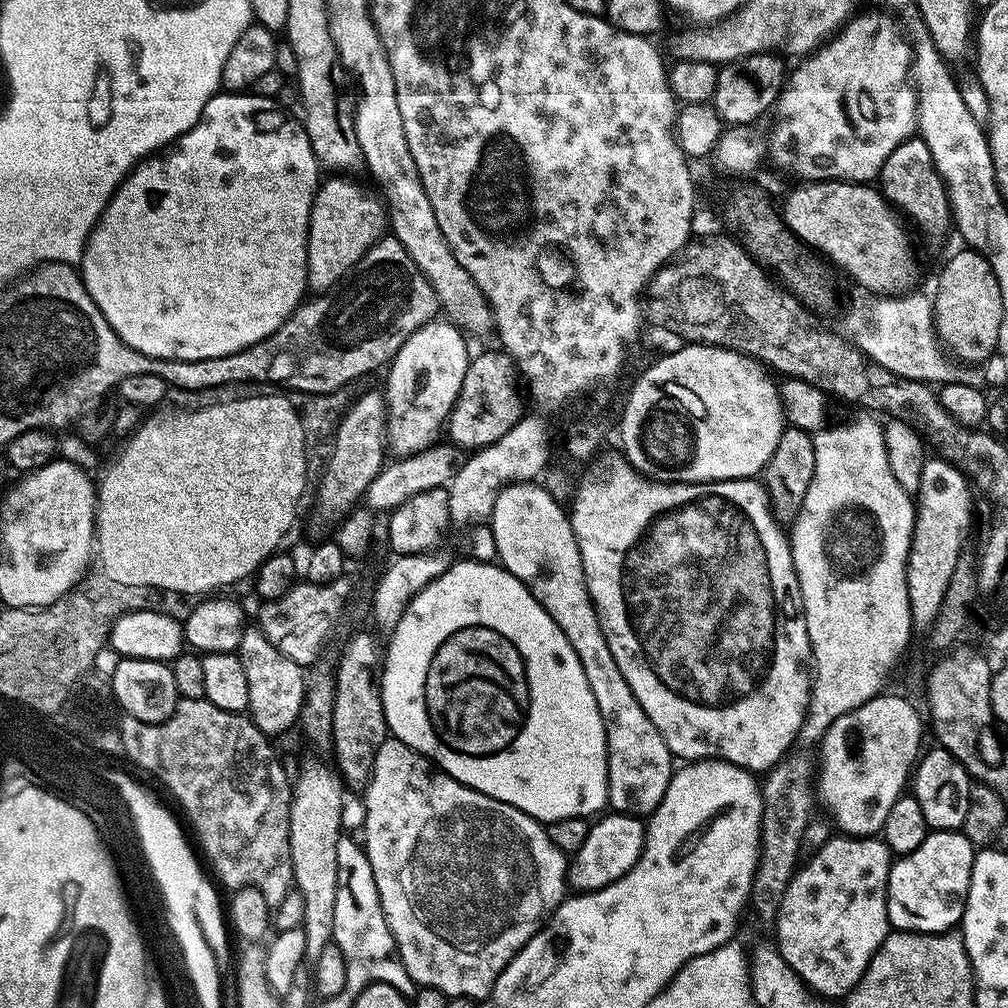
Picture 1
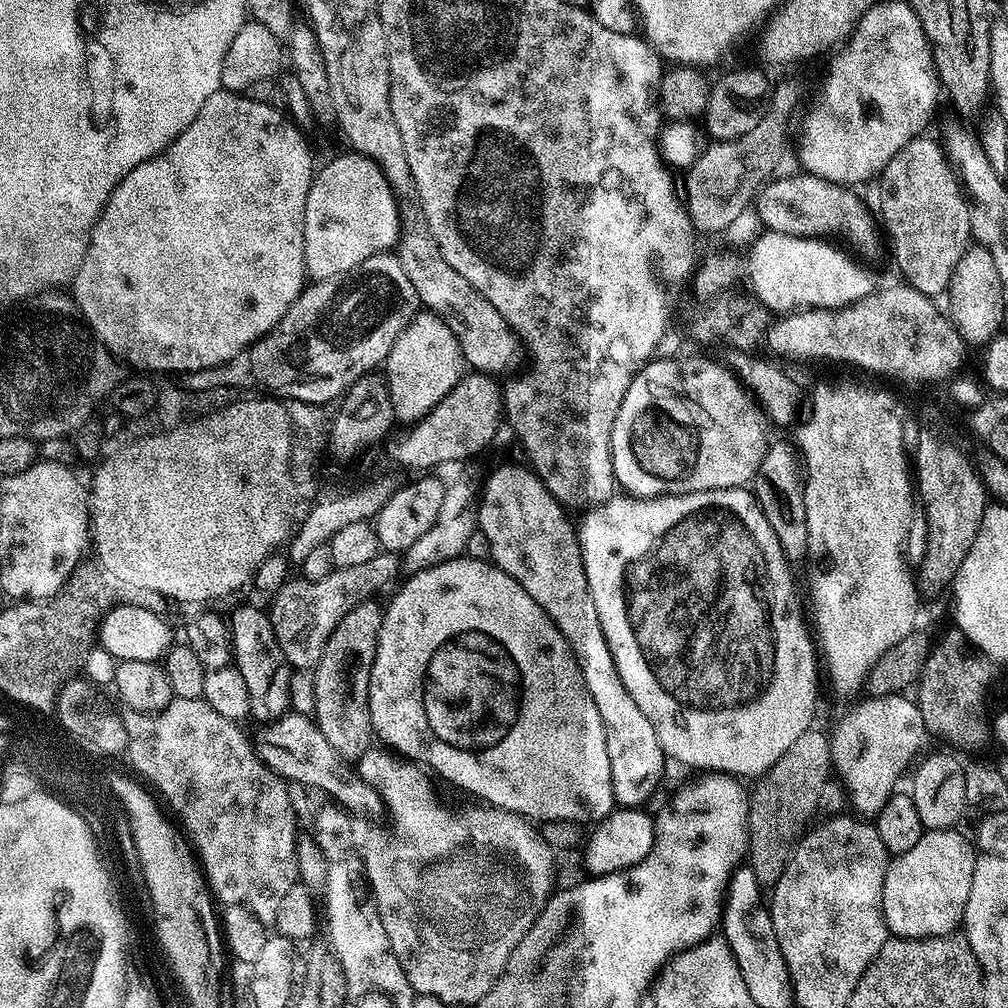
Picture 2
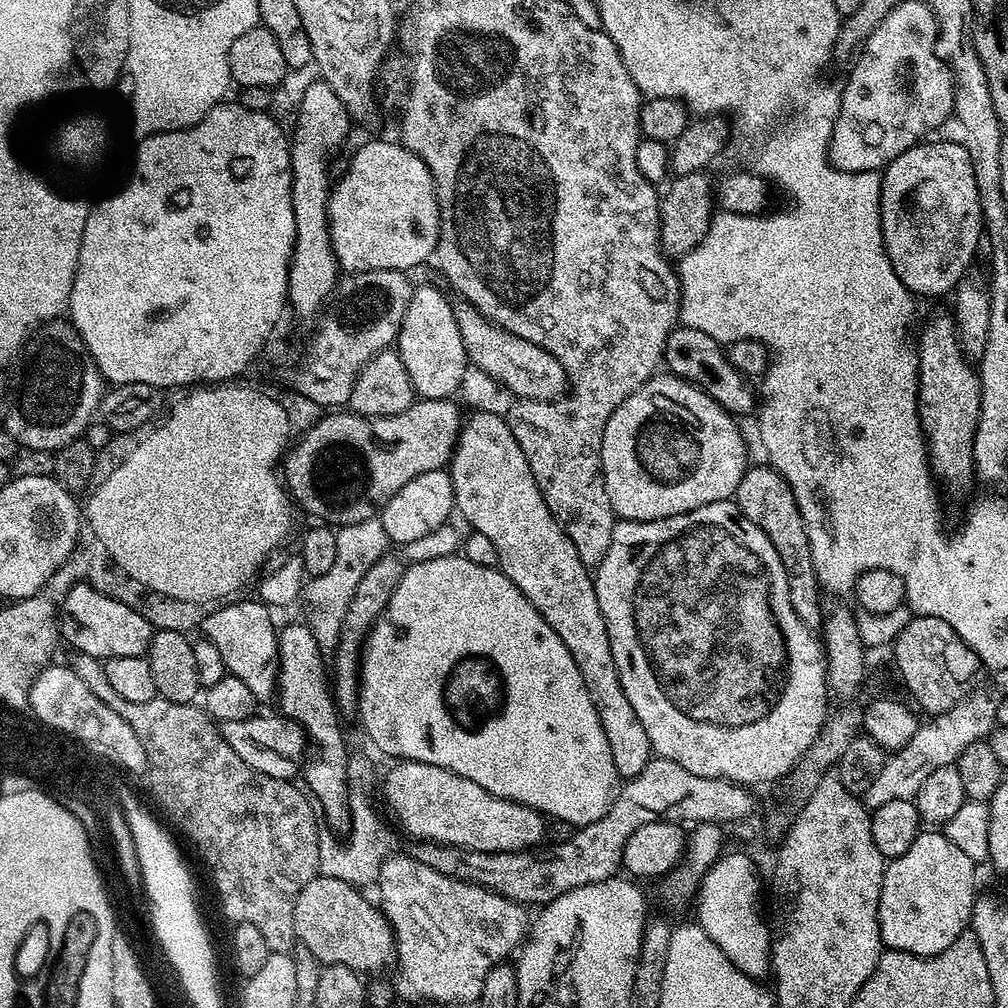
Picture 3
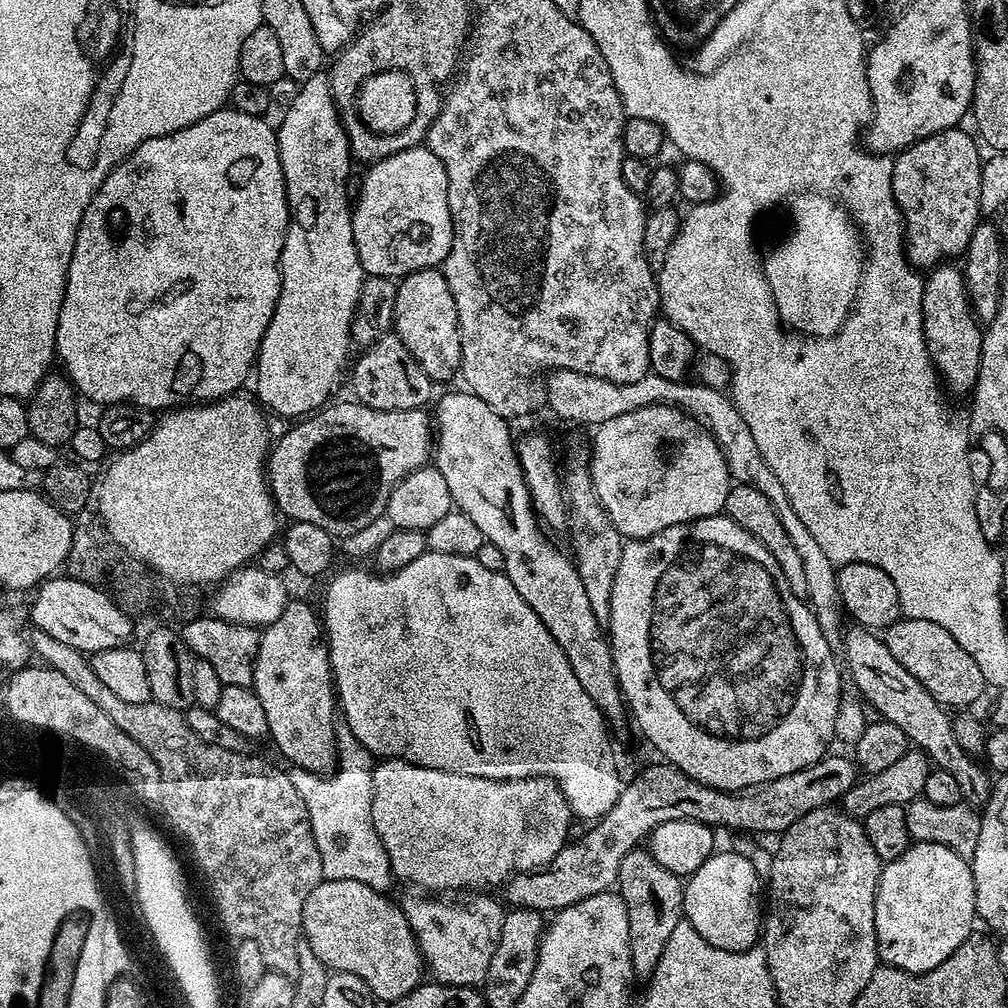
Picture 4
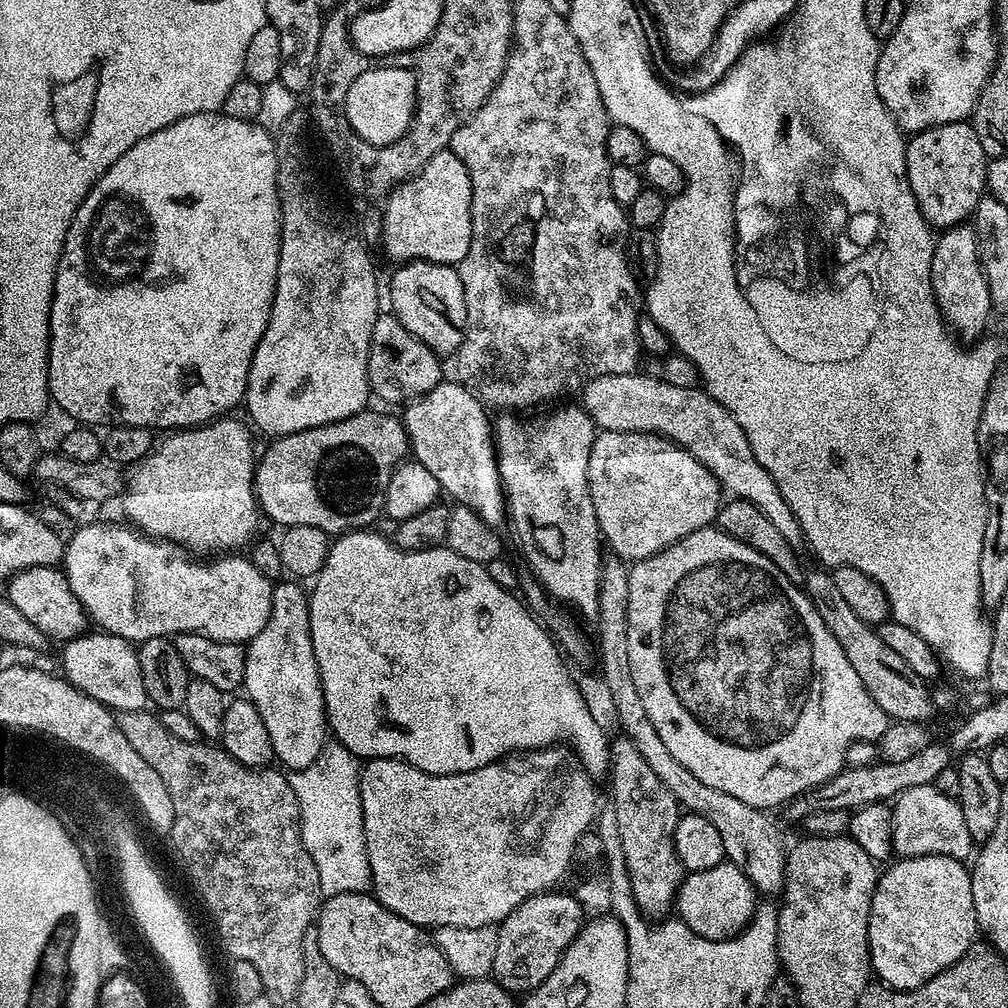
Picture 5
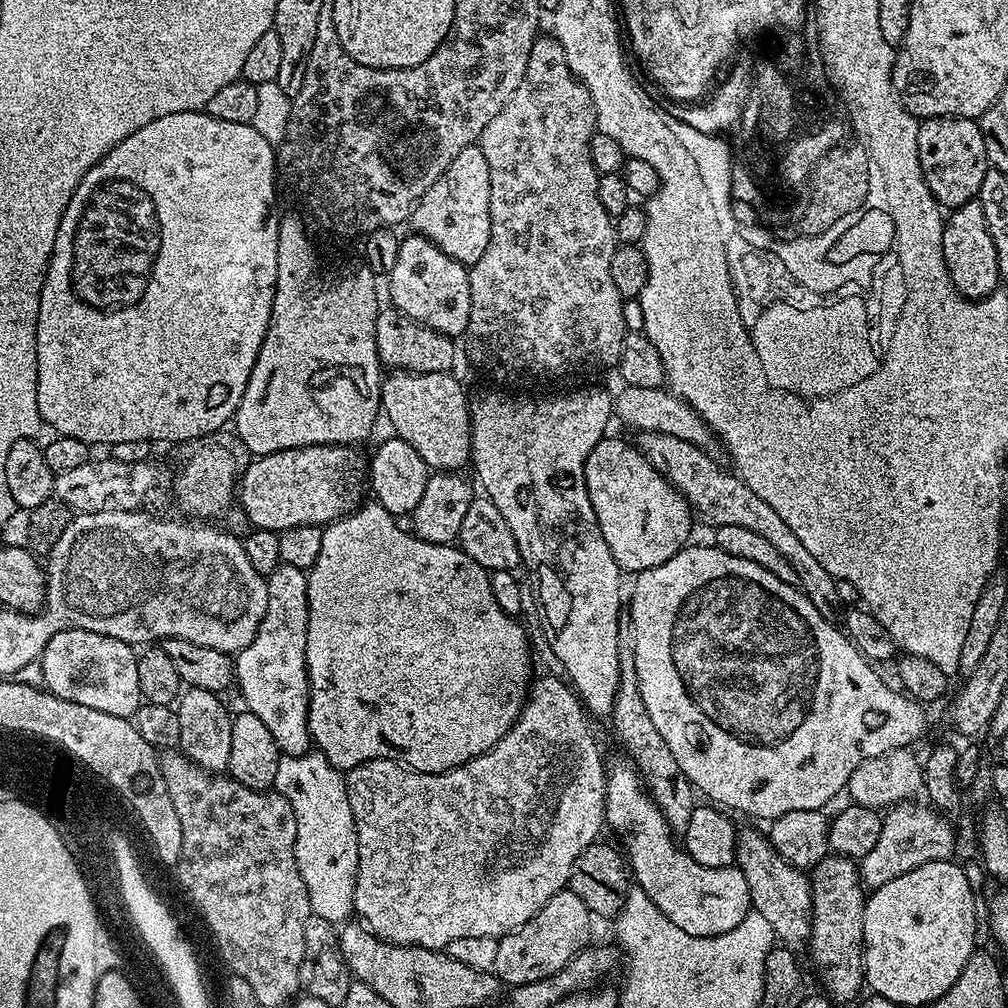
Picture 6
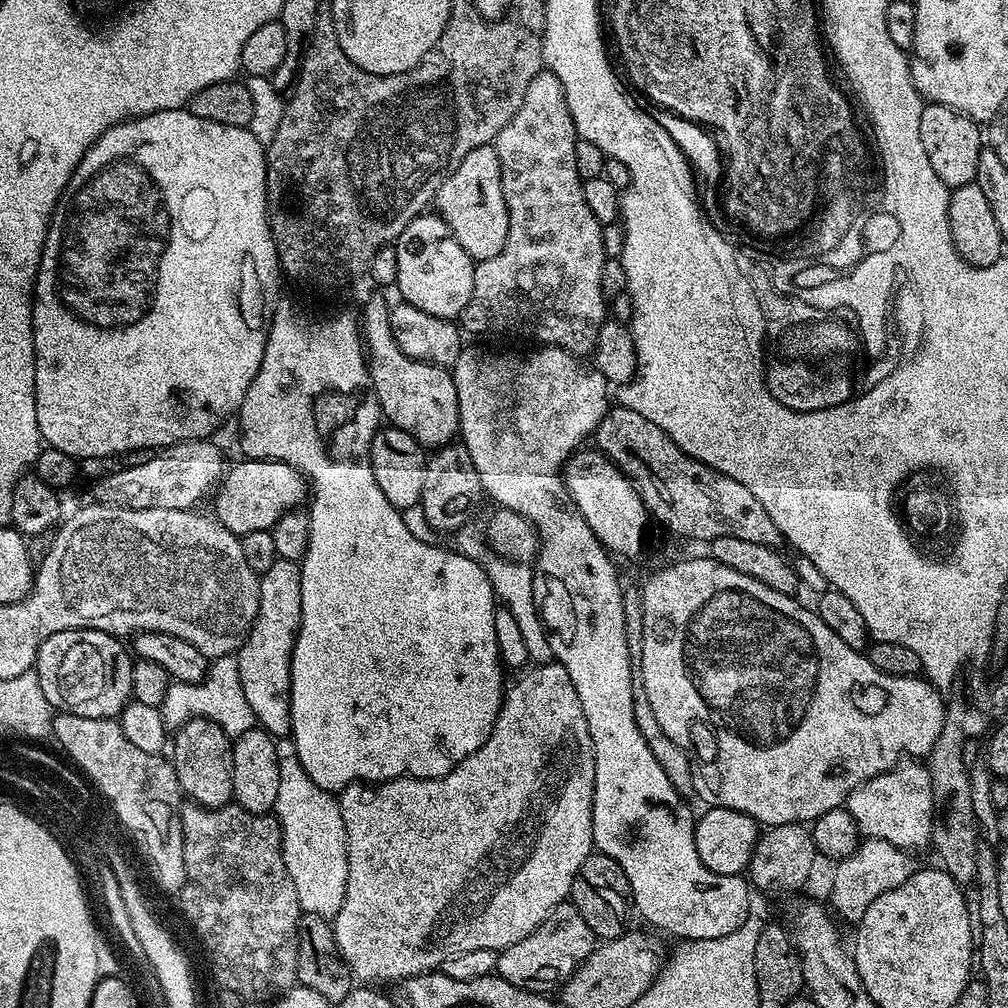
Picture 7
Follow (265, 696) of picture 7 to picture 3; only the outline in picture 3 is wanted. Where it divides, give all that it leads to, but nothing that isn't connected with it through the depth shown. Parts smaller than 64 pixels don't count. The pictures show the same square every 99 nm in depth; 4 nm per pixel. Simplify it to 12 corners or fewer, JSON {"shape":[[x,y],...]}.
{"shape":[[306,623],[279,629],[279,711],[314,755],[302,780],[323,823],[352,823],[350,751]]}

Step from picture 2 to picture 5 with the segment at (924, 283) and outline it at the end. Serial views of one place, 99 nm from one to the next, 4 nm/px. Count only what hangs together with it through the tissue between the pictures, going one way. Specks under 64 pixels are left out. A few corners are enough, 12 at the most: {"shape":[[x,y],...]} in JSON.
{"shape":[[971,123],[917,132],[908,185],[933,229],[965,223],[990,161]]}

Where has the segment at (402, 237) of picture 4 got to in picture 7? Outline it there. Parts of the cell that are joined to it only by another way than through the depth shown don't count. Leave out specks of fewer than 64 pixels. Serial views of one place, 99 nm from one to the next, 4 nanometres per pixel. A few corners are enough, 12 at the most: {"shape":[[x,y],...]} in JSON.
{"shape":[[478,146],[434,208],[473,261],[508,233],[498,154]]}

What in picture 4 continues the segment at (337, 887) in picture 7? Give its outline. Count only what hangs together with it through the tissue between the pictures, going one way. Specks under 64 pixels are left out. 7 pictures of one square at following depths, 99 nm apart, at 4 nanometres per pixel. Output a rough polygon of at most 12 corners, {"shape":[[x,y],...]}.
{"shape":[[342,718],[331,774],[292,768],[324,879],[387,893],[374,757]]}

